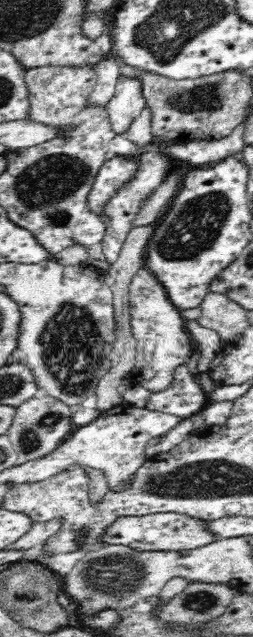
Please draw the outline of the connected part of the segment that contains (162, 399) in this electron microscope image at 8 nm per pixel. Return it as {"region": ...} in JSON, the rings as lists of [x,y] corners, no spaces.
{"region":[[[180,365],[174,372],[174,379],[168,389],[150,392],[146,409],[174,415],[183,420],[197,418],[207,404],[207,393],[192,377],[185,365]]]}

